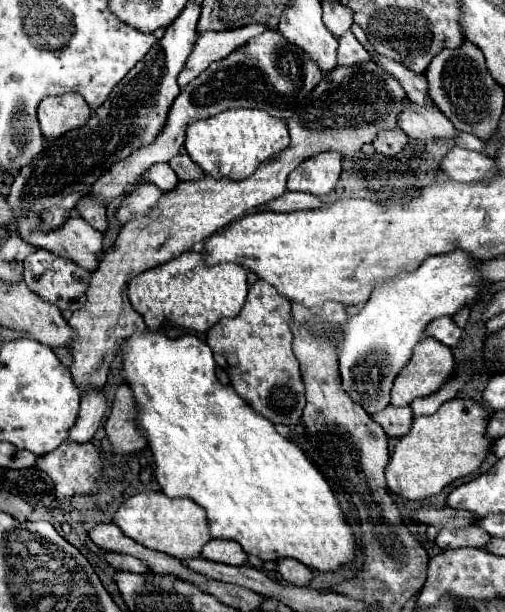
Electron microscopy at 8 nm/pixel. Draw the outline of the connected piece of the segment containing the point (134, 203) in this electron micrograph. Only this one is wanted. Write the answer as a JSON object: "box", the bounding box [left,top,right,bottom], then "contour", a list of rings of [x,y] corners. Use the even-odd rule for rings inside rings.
{"box":[116,183,164,223],"contour":[[[140,183],[136,185],[136,191],[134,193],[128,193],[118,211],[116,211],[116,217],[120,223],[126,223],[130,221],[134,215],[146,215],[156,203],[158,199],[162,197],[164,193],[154,185],[154,183]]]}

